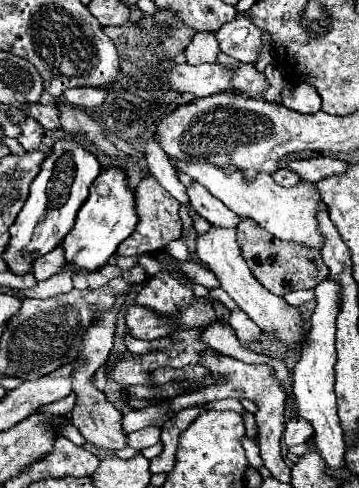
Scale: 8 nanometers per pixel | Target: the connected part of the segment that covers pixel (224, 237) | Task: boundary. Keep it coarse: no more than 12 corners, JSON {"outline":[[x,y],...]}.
{"outline":[[211,227],[197,257],[263,331],[301,341],[301,313],[249,271],[235,229]]}

